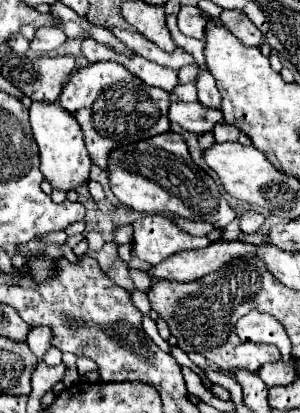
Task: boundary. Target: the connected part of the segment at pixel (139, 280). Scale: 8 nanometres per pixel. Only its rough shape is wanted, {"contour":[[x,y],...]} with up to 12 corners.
{"contour":[[128,268],[137,289],[146,293],[152,284],[150,275]]}

